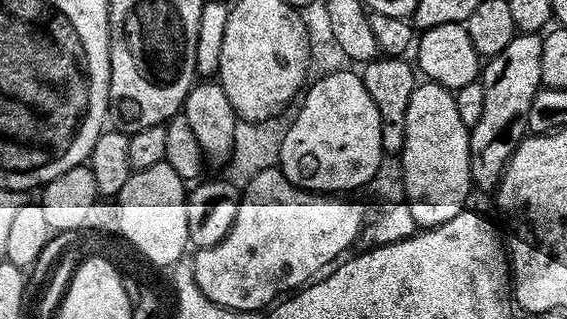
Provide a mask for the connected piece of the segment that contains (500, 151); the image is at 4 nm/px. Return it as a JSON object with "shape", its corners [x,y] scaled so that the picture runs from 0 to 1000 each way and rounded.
{"shape":[[[914,100],[880,157],[880,169],[861,179],[845,257],[852,270],[852,361],[827,420],[831,470],[831,558],[836,592],[868,605],[884,567],[887,533],[929,423],[937,320],[958,266],[958,122],[945,100]]]}

